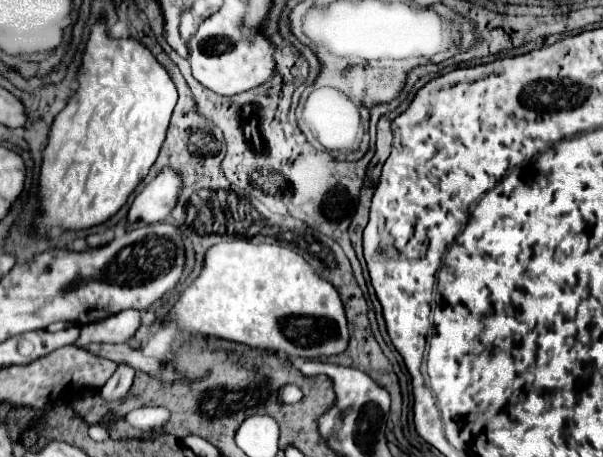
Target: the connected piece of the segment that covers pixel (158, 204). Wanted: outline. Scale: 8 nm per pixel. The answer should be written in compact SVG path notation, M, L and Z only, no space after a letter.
M163 169L151 183L143 187L143 191L135 197L127 221L143 221L143 223L159 223L165 221L171 209L177 203L181 189L181 179L173 169Z

